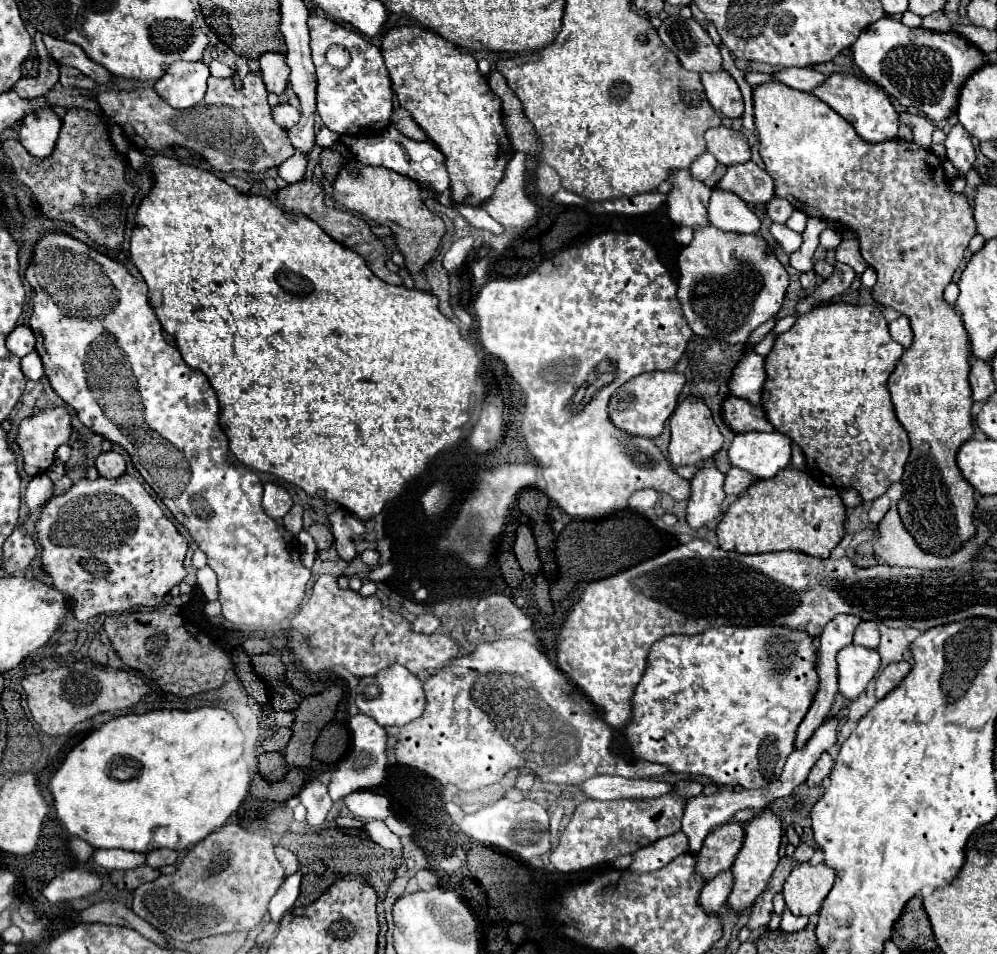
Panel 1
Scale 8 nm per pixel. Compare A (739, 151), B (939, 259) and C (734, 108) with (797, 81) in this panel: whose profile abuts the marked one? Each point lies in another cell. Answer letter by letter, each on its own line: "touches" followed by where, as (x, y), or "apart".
A: apart
B: touches (791, 86)
C: apart

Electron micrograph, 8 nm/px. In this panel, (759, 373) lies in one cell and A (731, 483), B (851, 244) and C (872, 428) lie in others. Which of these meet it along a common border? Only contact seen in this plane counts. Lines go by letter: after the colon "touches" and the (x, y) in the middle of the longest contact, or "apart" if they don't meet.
A: apart
B: apart
C: touches (765, 381)

